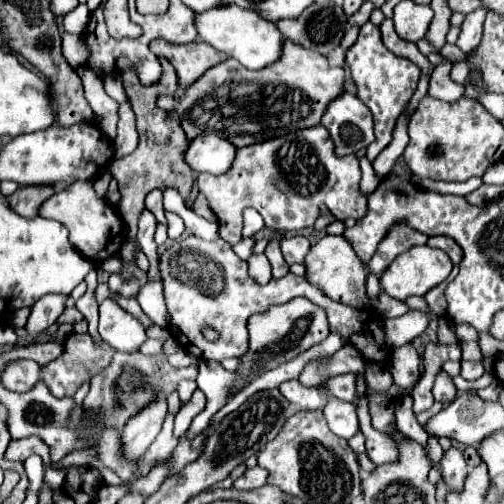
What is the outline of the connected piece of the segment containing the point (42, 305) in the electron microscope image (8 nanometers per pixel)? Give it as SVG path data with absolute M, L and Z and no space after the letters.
M44 294L32 306L32 312L30 312L30 318L28 318L28 324L26 324L28 334L34 336L38 342L50 342L52 336L36 336L36 334L40 334L48 326L56 324L58 316L66 308L66 298L68 298L66 294Z

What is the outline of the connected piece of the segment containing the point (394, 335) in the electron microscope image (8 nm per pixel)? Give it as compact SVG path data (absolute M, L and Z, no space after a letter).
M410 310L406 316L384 320L384 342L390 348L402 346L406 342L412 342L416 336L420 336L426 330L426 326L428 318L418 310Z

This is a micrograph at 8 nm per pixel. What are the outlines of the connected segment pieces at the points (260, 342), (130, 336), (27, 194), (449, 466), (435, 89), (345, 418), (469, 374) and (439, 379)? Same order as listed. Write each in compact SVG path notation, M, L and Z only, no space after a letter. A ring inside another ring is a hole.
M294 298L282 306L272 306L264 314L252 316L248 330L250 330L250 352L242 356L242 366L238 374L266 372L266 370L278 368L284 362L290 362L310 346L322 342L330 334L330 324L322 306L306 298Z
M114 298L100 304L100 334L120 352L136 352L146 340L144 326L126 310L122 310Z
M18 188L14 194L6 196L6 200L16 214L24 218L36 218L40 204L48 200L52 194L54 188Z
M452 446L450 450L444 450L444 456L442 456L442 460L440 460L440 468L442 468L444 482L446 482L452 490L462 488L464 478L466 478L466 474L468 474L468 468L466 468L466 460L464 460L460 448Z
M444 59L442 64L438 64L432 72L430 78L430 88L428 88L428 96L444 100L444 102L456 102L458 98L462 98L462 84L456 84L450 80L450 70L453 64ZM434 82L434 84L432 84Z
M330 396L324 406L324 416L328 420L330 430L340 438L350 440L358 432L356 404L352 404L352 402L344 402L340 398Z
M462 360L462 370L460 370L460 376L462 376L464 380L478 380L484 372L485 367L482 361L474 362Z
M440 370L434 380L434 398L436 402L442 402L442 404L450 404L456 398L456 386L444 370Z

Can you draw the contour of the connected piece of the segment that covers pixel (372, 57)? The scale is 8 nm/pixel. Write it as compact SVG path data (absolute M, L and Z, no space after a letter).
M366 22L360 28L358 40L346 52L346 62L348 62L348 68L352 72L354 84L358 88L358 98L370 108L370 112L374 116L374 134L376 134L376 140L366 148L366 158L374 160L390 144L396 120L404 112L408 100L412 98L412 94L416 90L420 68L416 64L412 64L410 60L406 60L406 58L394 56L382 44L380 28L376 24L372 24L372 22Z

